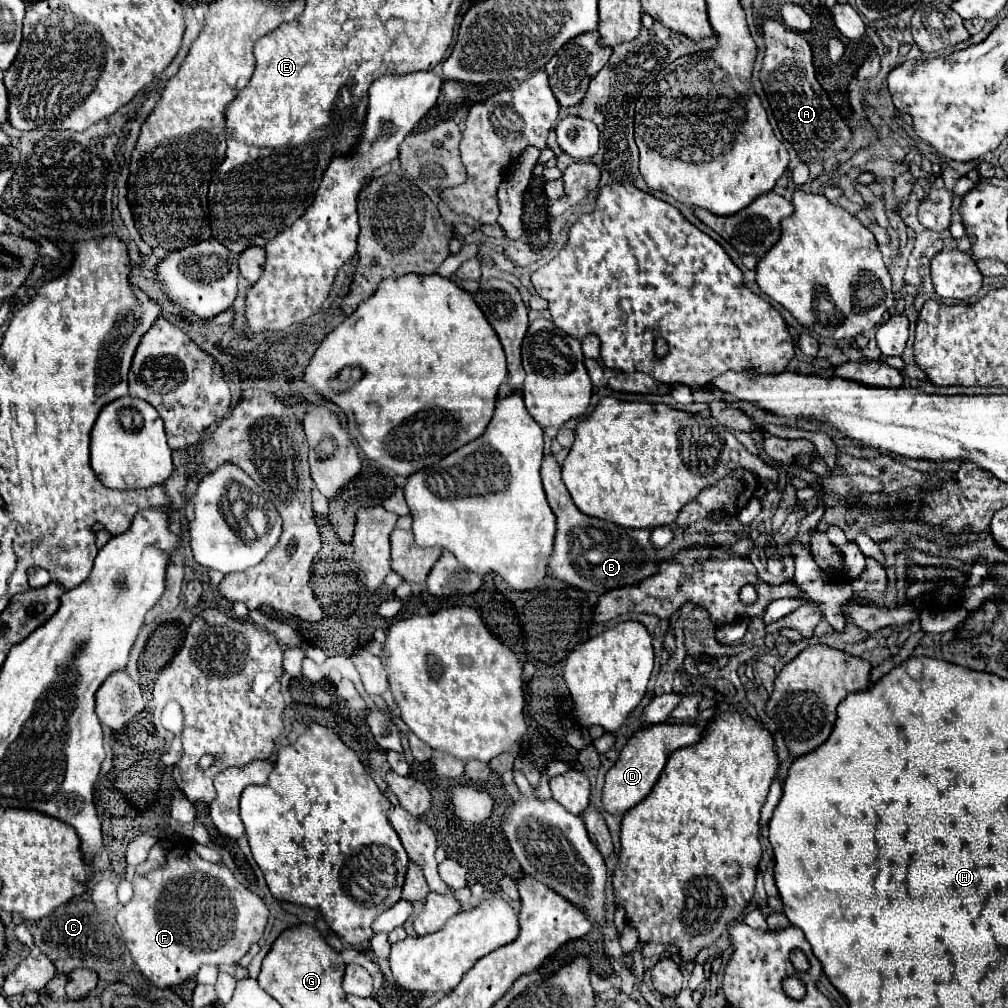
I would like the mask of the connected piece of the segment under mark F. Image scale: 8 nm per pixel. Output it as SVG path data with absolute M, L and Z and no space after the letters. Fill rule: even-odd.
M189 846L169 850L165 856L165 866L155 868L145 876L135 876L133 888L135 896L117 912L117 924L123 932L133 962L159 988L177 986L195 978L201 964L237 964L247 954L251 944L259 942L269 918L265 902L237 882L229 868L199 858L199 854ZM181 906L189 906L191 910L181 912Z

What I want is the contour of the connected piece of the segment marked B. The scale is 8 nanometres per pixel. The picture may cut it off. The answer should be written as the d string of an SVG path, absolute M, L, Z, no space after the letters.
M553 454L545 456L541 478L549 506L557 516L557 534L553 542L553 552L549 556L551 574L579 590L597 592L597 594L605 594L615 588L633 586L657 574L661 560L657 558L657 548L651 544L651 530L649 528L625 530L623 526L581 514L581 510L573 504L559 472L561 468L555 462Z

